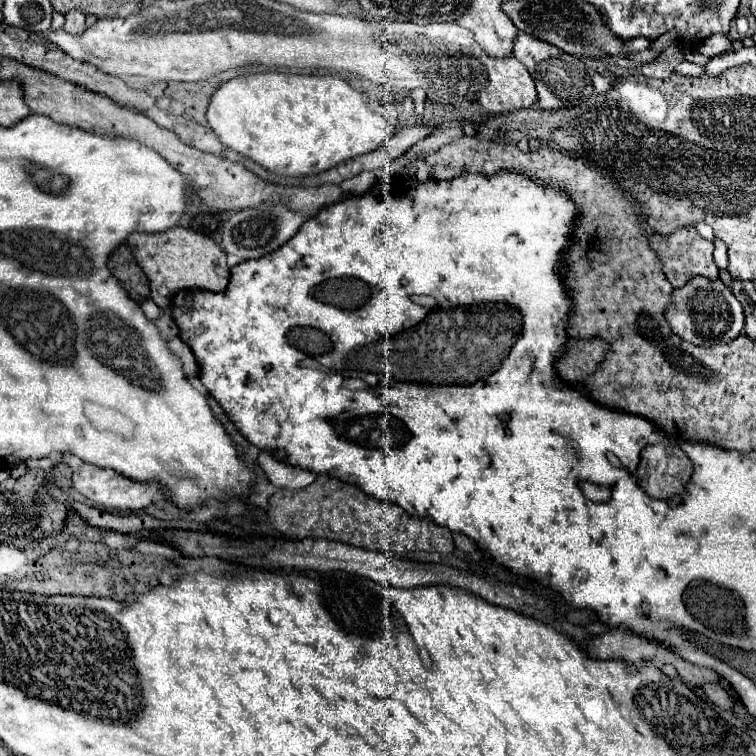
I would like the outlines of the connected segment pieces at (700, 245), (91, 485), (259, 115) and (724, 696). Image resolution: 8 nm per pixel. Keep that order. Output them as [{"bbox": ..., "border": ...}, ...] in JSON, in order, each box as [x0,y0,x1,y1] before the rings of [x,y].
[{"bbox":[648,226,718,288],"border":[[[692,226],[688,228],[680,228],[668,236],[662,236],[662,234],[650,234],[648,236],[648,242],[650,242],[650,248],[656,250],[660,262],[662,262],[662,270],[668,278],[668,282],[674,286],[674,288],[680,288],[682,284],[686,284],[692,276],[706,276],[706,278],[718,278],[718,268],[712,260],[712,242],[710,240],[704,240],[702,236],[696,234],[696,230]]]},{"bbox":[72,464,160,510],"border":[[[82,464],[72,476],[74,488],[88,500],[120,510],[140,510],[146,508],[160,490],[160,484],[136,482],[118,474],[110,468],[100,468],[94,464]]]},{"bbox":[208,74,396,178],"border":[[[248,74],[222,84],[210,100],[208,124],[220,142],[248,160],[260,164],[264,170],[286,176],[302,178],[330,170],[354,156],[362,156],[380,148],[396,130],[396,108],[380,104],[366,94],[354,90],[338,76],[306,76],[306,74]]]},{"bbox":[704,684,734,710],"border":[[[706,684],[706,686],[704,686],[704,692],[706,692],[706,696],[708,696],[714,704],[718,704],[720,708],[724,708],[724,710],[732,710],[732,708],[734,708],[734,702],[732,702],[730,694],[728,694],[720,684]]]}]

